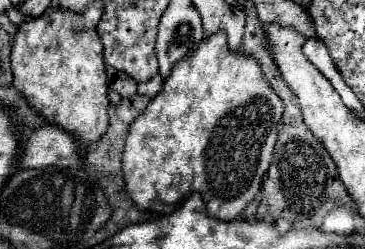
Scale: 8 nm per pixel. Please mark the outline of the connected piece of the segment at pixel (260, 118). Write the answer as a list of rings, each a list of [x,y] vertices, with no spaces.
[[[218,31],[212,37],[206,37],[200,45],[196,45],[194,51],[190,51],[180,63],[174,65],[170,77],[164,81],[162,91],[148,103],[148,107],[144,109],[144,113],[140,117],[136,117],[136,121],[132,123],[132,127],[128,129],[128,137],[126,137],[126,147],[124,147],[124,155],[122,155],[122,171],[124,171],[124,183],[126,183],[126,193],[128,197],[134,201],[134,205],[138,209],[150,209],[150,211],[162,211],[162,209],[154,209],[154,203],[178,203],[178,199],[184,195],[184,189],[188,191],[196,191],[202,195],[204,205],[206,205],[206,213],[210,217],[216,217],[220,221],[232,221],[238,219],[242,215],[242,211],[246,209],[246,205],[256,197],[256,193],[260,191],[264,173],[270,167],[272,161],[272,149],[276,143],[276,135],[278,135],[278,121],[282,117],[282,101],[280,97],[270,89],[268,81],[264,79],[260,65],[246,55],[238,55],[238,53],[230,53],[228,45],[226,45],[226,35],[222,31]]]

